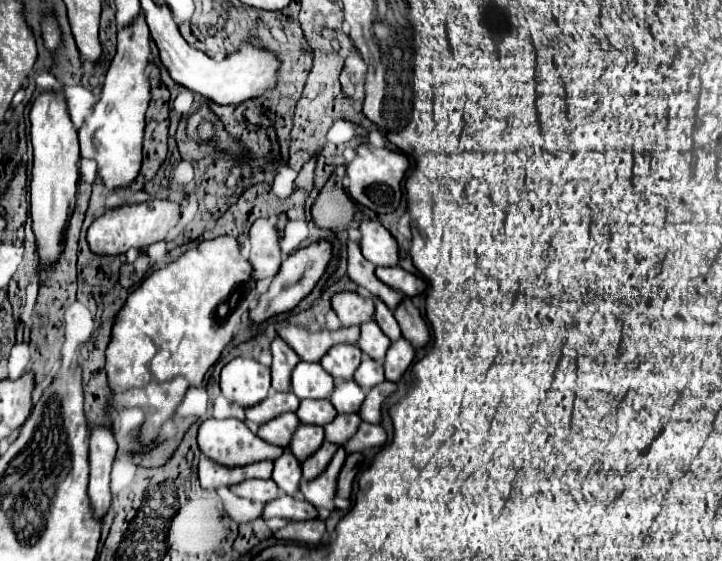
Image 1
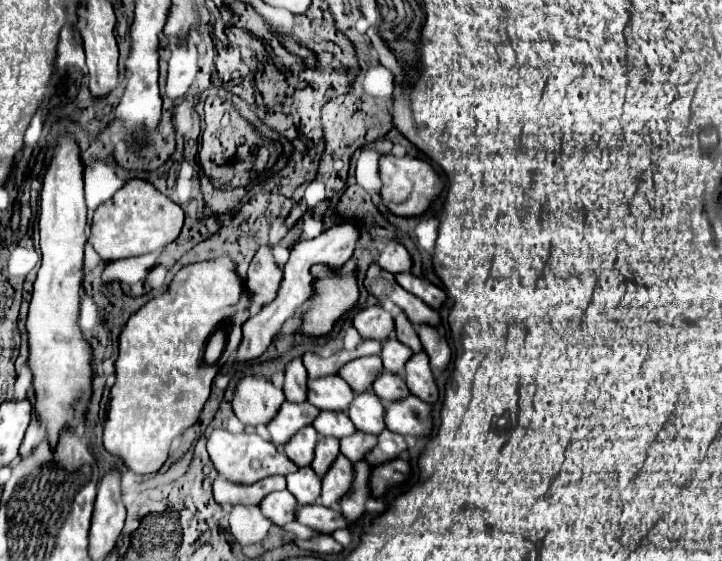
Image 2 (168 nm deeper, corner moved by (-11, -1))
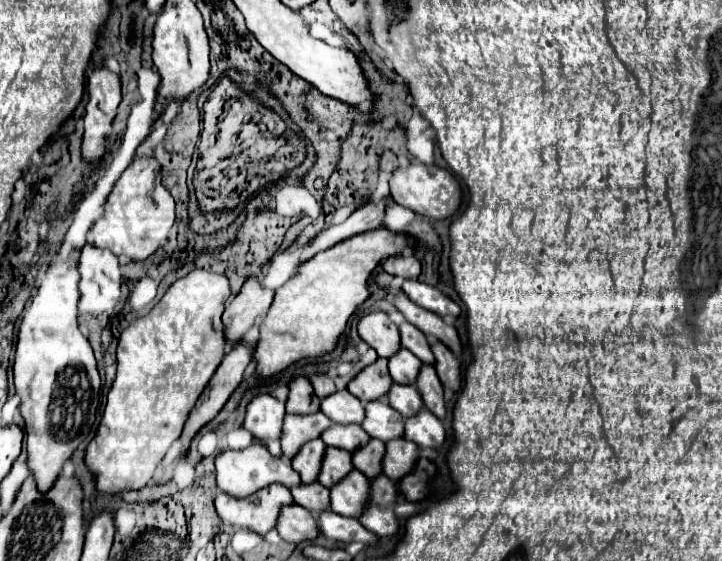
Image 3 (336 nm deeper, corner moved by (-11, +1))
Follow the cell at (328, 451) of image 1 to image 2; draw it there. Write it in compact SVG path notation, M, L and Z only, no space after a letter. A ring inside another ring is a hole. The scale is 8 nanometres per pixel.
M340 453L330 465L328 473L322 477L322 503L326 507L334 507L334 503L338 503L340 497L350 489L352 477L352 463Z

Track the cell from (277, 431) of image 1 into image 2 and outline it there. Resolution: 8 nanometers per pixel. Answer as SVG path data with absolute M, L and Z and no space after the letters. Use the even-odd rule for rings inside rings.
M306 425L304 429L300 429L300 433L296 433L296 437L292 437L286 445L284 445L284 453L288 453L288 457L298 465L310 465L312 463L312 453L318 441L318 433L312 425Z

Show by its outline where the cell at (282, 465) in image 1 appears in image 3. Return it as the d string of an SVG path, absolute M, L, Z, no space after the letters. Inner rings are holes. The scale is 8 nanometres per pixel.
M310 483L310 485L300 485L300 487L292 487L292 497L298 505L306 507L310 513L318 515L320 511L328 509L330 503L330 489L326 489L320 483Z

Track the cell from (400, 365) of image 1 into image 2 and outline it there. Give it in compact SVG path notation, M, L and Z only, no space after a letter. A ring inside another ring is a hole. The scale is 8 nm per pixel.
M424 351L412 353L412 357L404 365L404 381L412 395L420 397L426 403L434 403L438 399L438 387L434 383L428 355Z

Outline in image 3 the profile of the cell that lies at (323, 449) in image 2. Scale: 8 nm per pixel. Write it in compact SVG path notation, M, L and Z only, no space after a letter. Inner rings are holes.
M328 447L326 455L324 455L324 463L322 463L322 471L318 481L324 487L334 487L340 479L344 479L344 475L348 475L348 471L352 471L352 453L344 451L344 449L334 449Z

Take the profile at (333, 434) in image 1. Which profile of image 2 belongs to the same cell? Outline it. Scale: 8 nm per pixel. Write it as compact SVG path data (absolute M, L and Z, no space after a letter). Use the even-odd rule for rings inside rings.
M356 431L352 437L342 437L340 439L340 451L354 463L360 461L364 457L364 453L368 449L372 449L376 445L376 437L372 437L370 433L360 433Z

